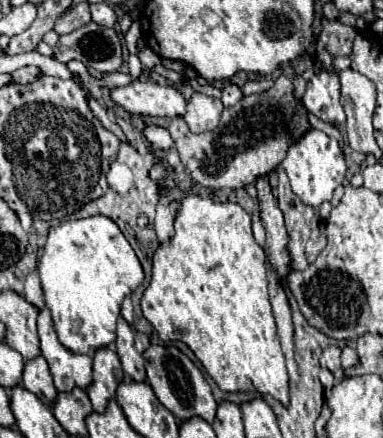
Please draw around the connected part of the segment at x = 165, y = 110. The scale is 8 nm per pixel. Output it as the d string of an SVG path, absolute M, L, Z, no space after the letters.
M133 80L127 86L111 88L111 100L133 116L183 116L187 100L173 86L159 86L151 80Z

